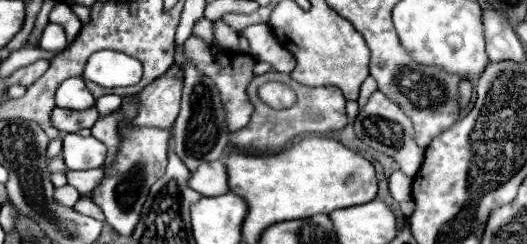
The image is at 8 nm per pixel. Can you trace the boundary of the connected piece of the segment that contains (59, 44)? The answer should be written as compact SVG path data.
M48 23L44 33L42 33L42 39L40 39L40 49L44 51L50 51L54 55L58 55L60 51L66 49L66 33L64 33L64 27L60 25L52 25Z

